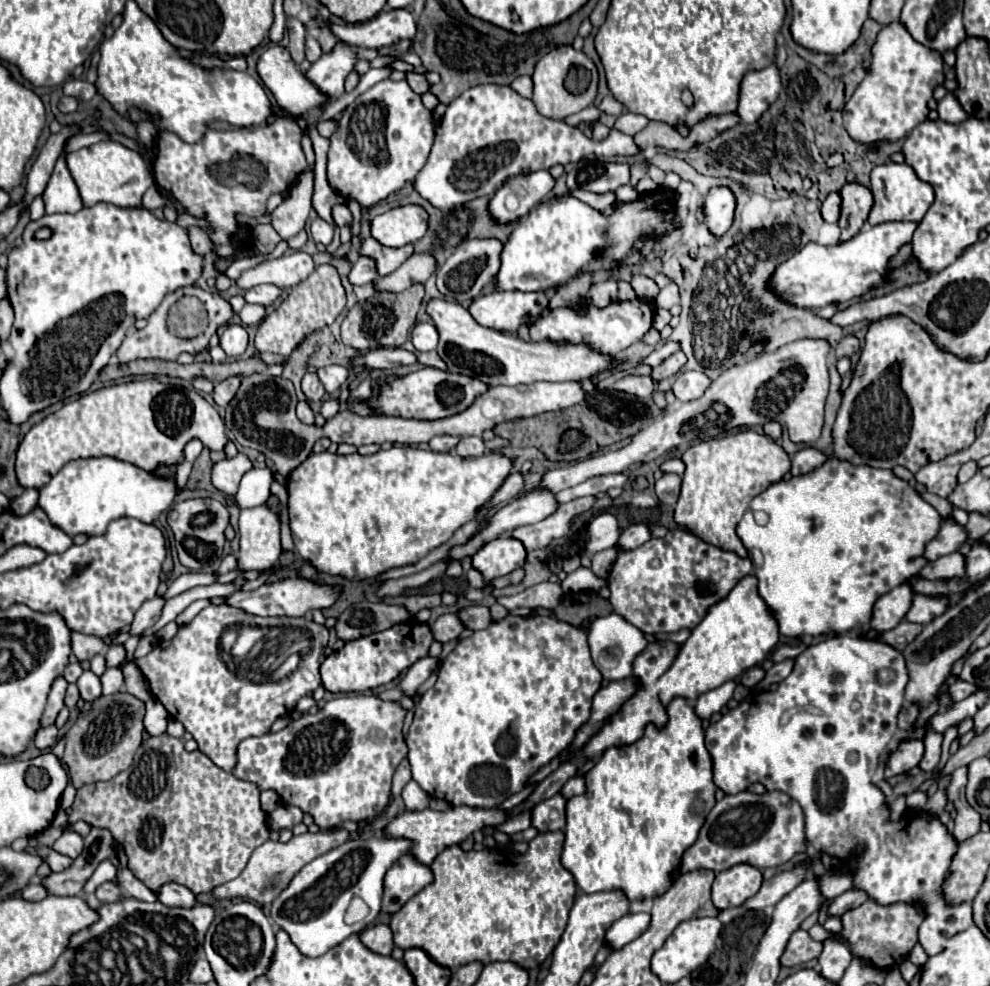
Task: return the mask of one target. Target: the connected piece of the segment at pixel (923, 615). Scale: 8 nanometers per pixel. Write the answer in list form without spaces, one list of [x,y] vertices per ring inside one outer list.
[[[914,595],[912,605],[910,605],[908,613],[906,613],[906,621],[926,625],[926,623],[930,623],[934,617],[942,615],[946,609],[948,609],[948,601],[946,601],[946,599]]]

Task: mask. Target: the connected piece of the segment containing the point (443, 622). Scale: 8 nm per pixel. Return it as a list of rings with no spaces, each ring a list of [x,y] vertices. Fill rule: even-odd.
[[[454,613],[440,615],[440,617],[436,619],[436,623],[430,625],[430,629],[432,629],[434,641],[438,641],[438,643],[448,643],[448,641],[456,639],[456,637],[464,631],[458,615],[454,615]]]

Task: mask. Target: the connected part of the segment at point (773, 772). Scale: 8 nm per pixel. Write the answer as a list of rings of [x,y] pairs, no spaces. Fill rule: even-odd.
[[[840,635],[840,637],[832,637],[832,639],[826,639],[826,641],[820,641],[816,645],[810,645],[802,655],[798,655],[798,659],[794,661],[792,673],[780,683],[780,687],[776,691],[766,693],[764,697],[744,699],[736,709],[728,711],[718,723],[712,723],[706,729],[706,747],[708,747],[708,751],[712,755],[712,761],[714,761],[714,783],[724,793],[734,795],[734,793],[746,791],[748,785],[752,785],[752,783],[762,783],[768,791],[784,791],[790,797],[794,797],[800,803],[800,807],[804,809],[804,817],[806,817],[806,839],[814,845],[814,849],[820,849],[820,851],[826,851],[830,855],[840,857],[844,861],[844,865],[854,873],[854,887],[864,889],[872,899],[876,899],[882,905],[888,905],[888,903],[894,903],[894,901],[916,901],[916,899],[922,899],[926,903],[928,917],[920,925],[920,943],[922,943],[922,947],[926,949],[928,955],[936,955],[936,953],[940,953],[946,947],[946,941],[954,933],[960,933],[960,931],[964,931],[964,929],[968,929],[972,925],[971,903],[960,903],[960,905],[948,907],[944,903],[942,895],[940,895],[940,883],[948,875],[950,859],[952,859],[954,849],[956,849],[956,839],[946,831],[946,827],[936,817],[932,817],[928,813],[926,813],[926,821],[924,821],[924,813],[922,813],[922,815],[904,815],[898,823],[892,823],[888,819],[888,809],[884,805],[882,791],[876,789],[872,785],[872,781],[870,781],[872,779],[872,773],[878,767],[878,757],[882,755],[882,749],[886,749],[886,745],[896,735],[896,729],[898,729],[896,727],[896,715],[898,715],[898,711],[902,707],[904,689],[906,689],[908,679],[910,677],[908,677],[904,655],[900,651],[896,651],[894,647],[886,645],[886,643],[872,641],[872,639],[860,639],[860,637],[848,637],[848,635]],[[856,845],[862,845],[864,847],[862,857],[852,857],[852,849]]]

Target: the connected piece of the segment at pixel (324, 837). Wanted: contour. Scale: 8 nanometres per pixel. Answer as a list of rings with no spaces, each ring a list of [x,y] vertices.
[[[336,831],[336,833],[304,833],[304,835],[292,837],[288,843],[280,843],[280,841],[268,839],[266,843],[262,843],[260,847],[254,849],[254,853],[250,855],[248,865],[240,873],[240,877],[236,877],[234,881],[228,881],[224,885],[214,887],[212,889],[212,895],[214,895],[214,899],[248,897],[248,899],[254,899],[256,903],[268,905],[290,883],[290,879],[298,873],[298,869],[302,869],[306,863],[314,861],[316,857],[328,853],[330,849],[342,845],[346,839],[348,839],[348,831]]]

